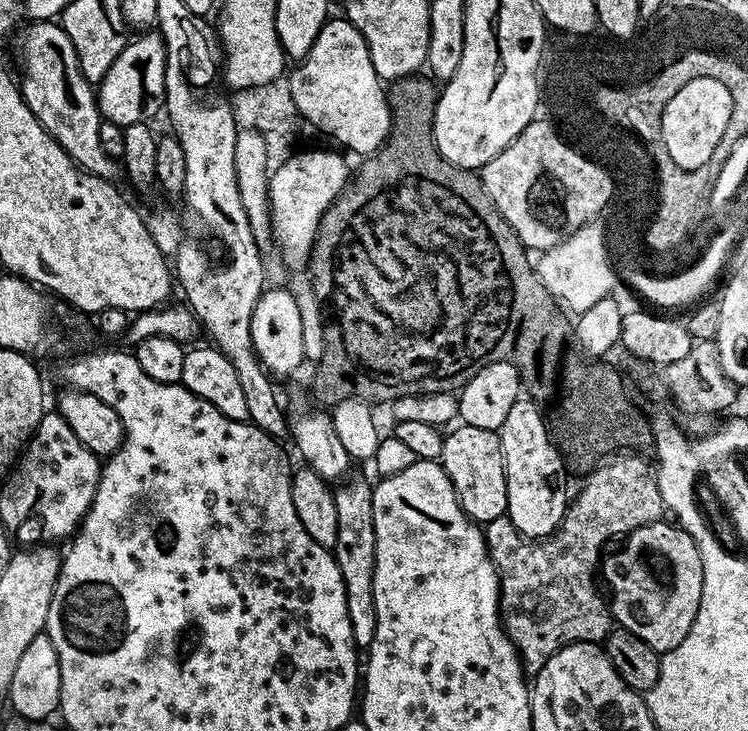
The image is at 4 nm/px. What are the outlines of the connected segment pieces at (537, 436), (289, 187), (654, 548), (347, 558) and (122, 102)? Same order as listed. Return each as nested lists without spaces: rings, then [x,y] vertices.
[[[518,399],[514,406],[510,406],[506,422],[502,422],[498,429],[506,470],[506,515],[509,522],[520,531],[521,537],[532,542],[551,536],[563,524],[570,503],[569,473],[563,455],[548,431],[545,417],[542,412],[540,417],[539,411],[541,409],[531,399]]]
[[[316,148],[313,152],[298,152],[292,154],[280,170],[269,175],[268,206],[272,217],[272,238],[275,247],[280,247],[280,252],[286,259],[304,262],[312,255],[312,243],[316,240],[320,219],[348,184],[350,168],[348,172],[347,162],[338,153],[327,152],[324,148]]]
[[[657,522],[635,528],[627,533],[624,545],[605,559],[602,564],[602,576],[608,579],[608,588],[612,591],[610,596],[610,611],[613,621],[619,627],[630,630],[630,634],[638,634],[646,646],[650,646],[658,653],[669,652],[686,638],[694,618],[698,614],[698,606],[702,598],[702,562],[700,551],[690,538],[690,534],[675,523],[664,524]]]
[[[349,479],[343,486],[335,489],[338,506],[338,538],[334,555],[336,565],[342,574],[346,590],[346,610],[352,627],[352,639],[357,645],[372,643],[376,629],[376,611],[374,610],[374,562],[376,561],[376,543],[374,542],[374,506],[372,505],[373,485],[364,480]]]
[[[156,30],[137,36],[140,36],[137,40],[129,39],[122,54],[114,58],[114,66],[106,70],[106,78],[100,80],[96,92],[101,117],[121,128],[151,121],[151,116],[160,116],[165,107],[167,48],[164,40]]]

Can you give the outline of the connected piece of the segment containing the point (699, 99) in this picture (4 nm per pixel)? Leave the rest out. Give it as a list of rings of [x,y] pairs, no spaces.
[[[694,78],[686,82],[666,102],[662,113],[662,142],[666,142],[666,150],[670,150],[670,158],[682,170],[698,170],[698,166],[712,161],[714,149],[727,130],[727,122],[732,113],[732,100],[729,90],[714,78]]]

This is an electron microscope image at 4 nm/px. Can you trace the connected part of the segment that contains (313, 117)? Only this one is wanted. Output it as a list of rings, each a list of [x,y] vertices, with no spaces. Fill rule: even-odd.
[[[346,18],[329,19],[322,26],[314,46],[304,55],[304,59],[295,65],[296,68],[287,77],[292,105],[301,116],[304,115],[316,128],[321,128],[328,136],[333,136],[340,144],[345,144],[352,152],[371,154],[379,152],[388,133],[392,130],[392,112],[388,108],[388,97],[380,75],[374,70],[374,62],[370,58],[368,43],[364,35]]]

